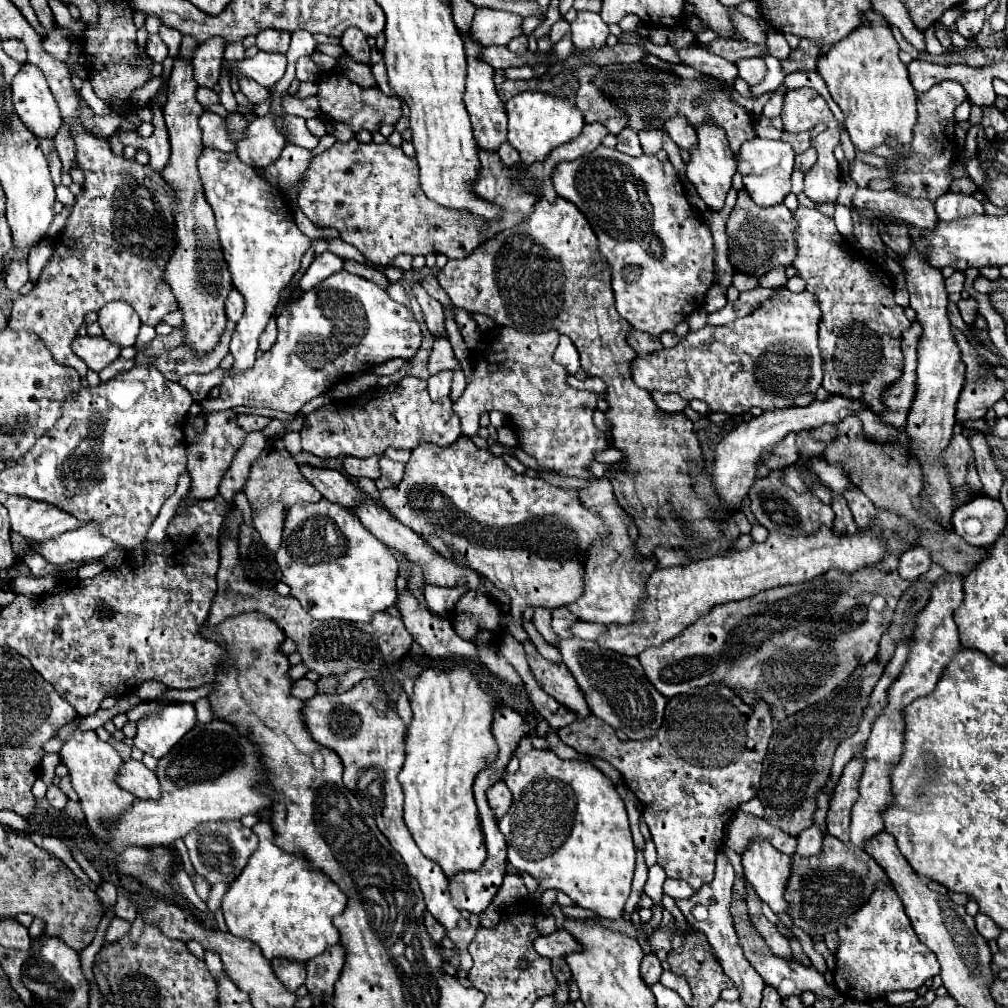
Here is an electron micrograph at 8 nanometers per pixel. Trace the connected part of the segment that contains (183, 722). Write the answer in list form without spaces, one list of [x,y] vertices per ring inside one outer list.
[[[177,703],[177,705],[171,705],[171,707],[165,707],[161,709],[159,713],[149,713],[145,717],[141,717],[137,721],[137,735],[135,735],[135,747],[155,759],[161,759],[165,757],[173,745],[187,733],[195,727],[197,723],[197,717],[195,717],[195,709],[191,703]]]

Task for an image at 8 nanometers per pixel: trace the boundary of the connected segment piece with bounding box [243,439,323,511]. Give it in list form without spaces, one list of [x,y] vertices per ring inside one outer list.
[[[269,439],[267,441],[263,453],[251,465],[249,481],[243,489],[243,493],[247,495],[247,499],[255,511],[261,511],[265,505],[271,505],[275,501],[281,501],[285,505],[285,509],[291,509],[297,503],[317,503],[319,499],[323,499],[321,493],[307,479],[303,479],[291,453],[285,449],[283,439]]]

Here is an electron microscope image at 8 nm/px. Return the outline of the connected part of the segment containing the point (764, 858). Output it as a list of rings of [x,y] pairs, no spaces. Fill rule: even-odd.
[[[755,841],[749,845],[749,849],[741,855],[743,857],[743,871],[745,879],[755,887],[757,895],[775,911],[789,915],[791,903],[785,901],[785,889],[791,875],[791,855],[779,853],[775,847],[771,847],[769,841]]]

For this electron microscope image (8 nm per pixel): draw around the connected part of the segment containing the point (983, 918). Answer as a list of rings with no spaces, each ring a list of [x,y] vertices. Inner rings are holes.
[[[979,913],[977,917],[975,917],[975,923],[977,923],[977,931],[989,941],[989,939],[997,939],[999,937],[999,933],[1001,933],[1001,929],[995,925],[995,921],[991,921],[991,917],[987,917],[987,915],[983,915],[983,913]]]

